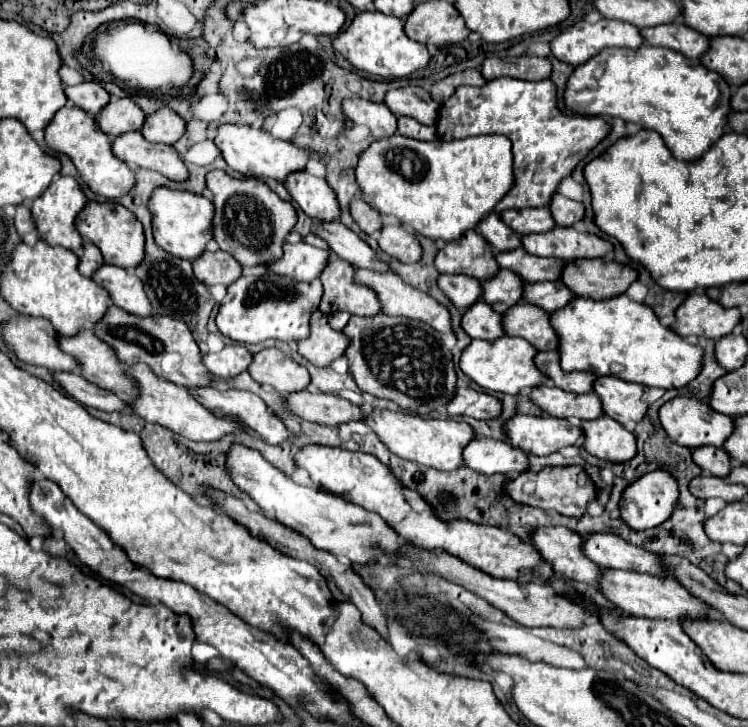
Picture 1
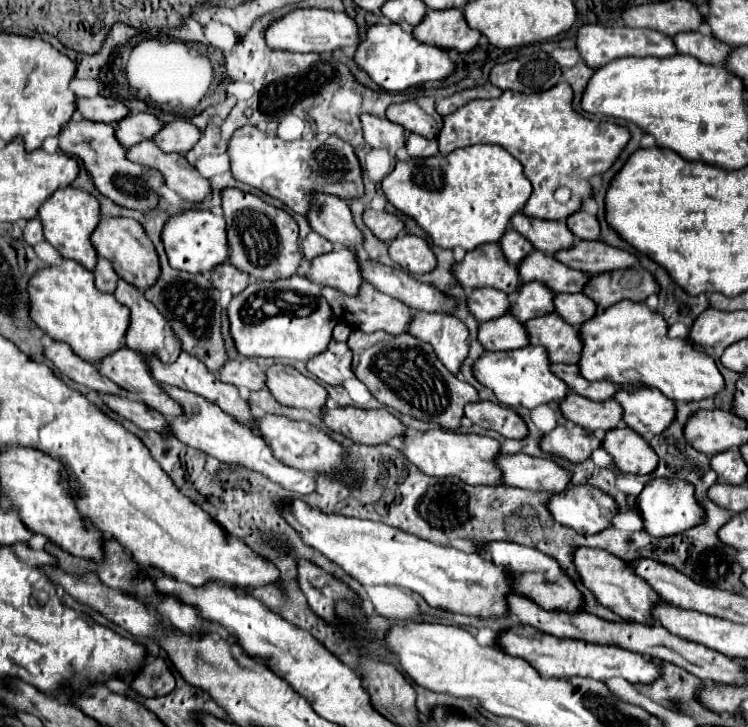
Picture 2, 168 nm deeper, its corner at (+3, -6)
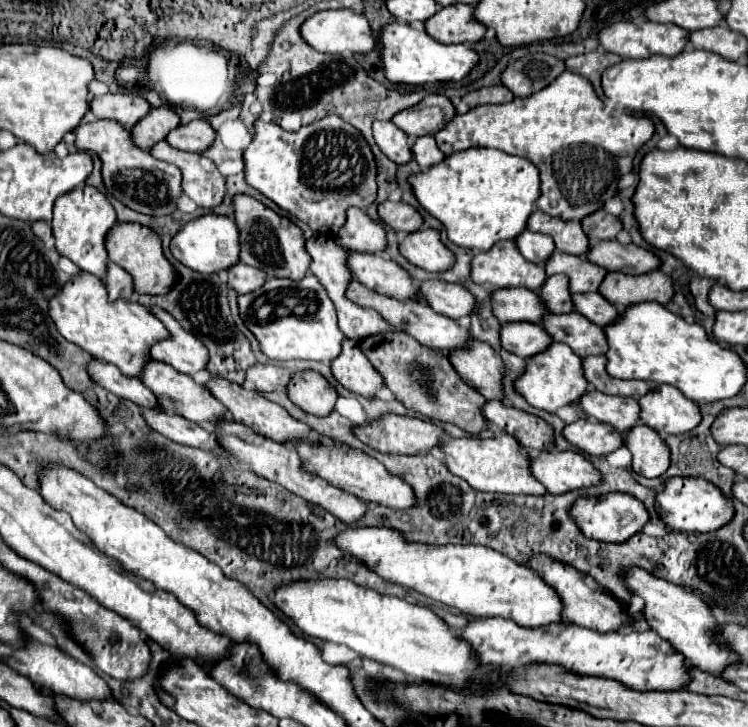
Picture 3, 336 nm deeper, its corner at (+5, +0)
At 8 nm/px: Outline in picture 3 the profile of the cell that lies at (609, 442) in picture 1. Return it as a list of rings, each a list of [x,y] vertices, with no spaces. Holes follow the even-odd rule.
[[[644,423],[634,425],[624,433],[628,451],[632,453],[632,471],[644,477],[658,477],[670,465],[670,451],[662,437]]]

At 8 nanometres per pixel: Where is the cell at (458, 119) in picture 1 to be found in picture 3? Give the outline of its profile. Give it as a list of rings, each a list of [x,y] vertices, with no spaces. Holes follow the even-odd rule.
[[[564,71],[556,81],[530,97],[514,97],[502,105],[478,105],[464,115],[454,115],[454,121],[434,137],[444,155],[484,145],[526,157],[538,167],[542,179],[536,205],[552,217],[580,221],[616,195],[616,189],[608,185],[632,169],[636,151],[652,133],[654,123],[648,117],[610,113],[596,97],[588,79]]]

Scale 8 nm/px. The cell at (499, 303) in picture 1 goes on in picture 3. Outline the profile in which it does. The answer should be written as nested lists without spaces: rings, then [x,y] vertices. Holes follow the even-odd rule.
[[[552,275],[544,281],[538,291],[542,303],[550,313],[570,313],[574,311],[570,291],[568,291],[568,277],[566,275]]]

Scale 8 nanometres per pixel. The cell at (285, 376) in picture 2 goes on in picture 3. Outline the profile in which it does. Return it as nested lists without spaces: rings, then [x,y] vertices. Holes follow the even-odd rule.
[[[304,371],[292,375],[286,393],[294,405],[312,415],[328,415],[338,399],[336,389],[316,371]]]

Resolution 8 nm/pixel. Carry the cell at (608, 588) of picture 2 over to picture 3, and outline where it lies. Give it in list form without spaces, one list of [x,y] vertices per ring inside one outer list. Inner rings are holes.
[[[628,567],[620,575],[622,575],[622,583],[628,589],[628,593],[644,599],[642,613],[650,629],[654,629],[662,639],[670,641],[674,649],[678,649],[698,669],[712,673],[712,675],[720,675],[720,671],[732,661],[732,653],[728,647],[714,641],[716,619],[712,617],[710,609],[706,609],[708,605],[702,599],[686,593],[680,585],[658,579],[642,567]]]

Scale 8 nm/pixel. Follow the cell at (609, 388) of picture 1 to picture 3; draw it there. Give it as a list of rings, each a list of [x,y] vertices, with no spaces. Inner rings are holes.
[[[660,385],[656,387],[654,391],[646,393],[646,397],[640,397],[638,399],[640,403],[640,421],[652,429],[656,429],[658,435],[666,437],[670,433],[686,433],[686,431],[692,431],[698,421],[700,421],[700,411],[698,411],[698,405],[690,399],[686,399],[680,389],[672,387],[672,385]]]

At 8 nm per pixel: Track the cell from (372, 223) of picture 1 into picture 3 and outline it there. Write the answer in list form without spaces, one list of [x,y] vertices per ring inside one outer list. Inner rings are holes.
[[[384,201],[378,205],[378,215],[380,219],[392,227],[394,231],[404,231],[404,233],[412,233],[422,225],[422,217],[420,213],[406,205],[406,203],[392,203],[392,201]]]

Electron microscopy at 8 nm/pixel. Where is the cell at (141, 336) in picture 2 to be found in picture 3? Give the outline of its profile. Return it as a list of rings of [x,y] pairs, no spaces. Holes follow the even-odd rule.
[[[148,307],[148,309],[150,313],[154,313],[154,317],[158,317],[166,325],[170,333],[166,341],[156,341],[150,347],[150,357],[172,365],[176,371],[186,375],[202,371],[208,361],[206,347],[194,335],[186,333],[178,325],[178,321],[174,321],[174,317],[170,317],[170,313],[166,313],[164,309],[160,307]]]

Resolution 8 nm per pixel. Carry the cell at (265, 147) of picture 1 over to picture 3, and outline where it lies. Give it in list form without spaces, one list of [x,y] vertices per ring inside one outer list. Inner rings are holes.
[[[328,115],[314,121],[300,131],[284,131],[276,123],[262,119],[254,121],[254,139],[244,149],[244,175],[246,181],[264,197],[272,199],[278,207],[304,221],[312,231],[334,237],[346,221],[348,207],[366,209],[376,199],[376,161],[364,137],[338,115]]]

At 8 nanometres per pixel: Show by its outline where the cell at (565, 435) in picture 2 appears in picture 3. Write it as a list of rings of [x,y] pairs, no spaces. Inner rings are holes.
[[[578,419],[562,429],[562,435],[568,443],[578,447],[580,451],[588,455],[606,455],[618,447],[624,445],[622,435],[614,431],[610,425],[598,423],[598,421],[586,421]]]

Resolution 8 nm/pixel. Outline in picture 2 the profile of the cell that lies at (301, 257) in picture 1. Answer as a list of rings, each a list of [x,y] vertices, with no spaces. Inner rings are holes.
[[[348,247],[336,249],[328,255],[320,255],[316,263],[310,263],[308,277],[320,285],[336,287],[350,297],[356,297],[360,293],[364,281],[362,267],[356,259],[356,253]]]

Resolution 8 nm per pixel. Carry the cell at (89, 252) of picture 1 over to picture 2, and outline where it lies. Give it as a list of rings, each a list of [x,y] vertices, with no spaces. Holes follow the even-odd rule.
[[[102,257],[98,259],[98,265],[94,269],[94,277],[96,277],[96,287],[104,293],[114,293],[118,281],[120,281],[116,271],[112,269],[112,263],[108,259],[102,259]]]

